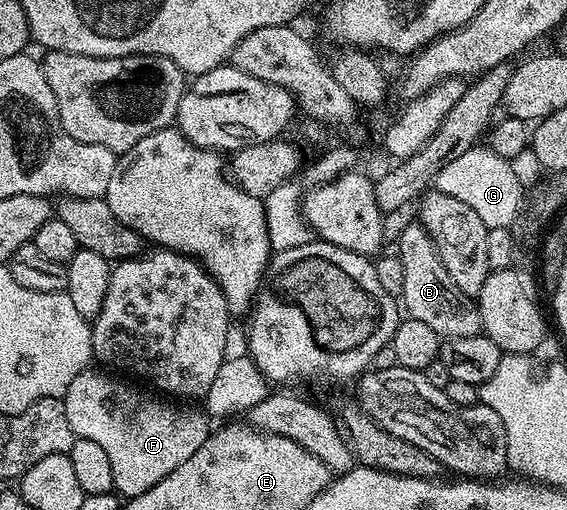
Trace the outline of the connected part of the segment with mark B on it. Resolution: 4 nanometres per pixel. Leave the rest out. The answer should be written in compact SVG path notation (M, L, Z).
M414 222L410 226L406 226L406 230L402 230L402 234L398 237L398 244L400 244L398 255L406 270L406 279L402 286L404 291L403 311L413 320L426 322L426 326L430 326L430 330L434 330L441 338L470 338L481 335L479 303L473 297L462 294L462 290L458 290L458 286L454 286L454 278L450 278L450 274L446 274L446 266L442 264L436 244L424 225Z

